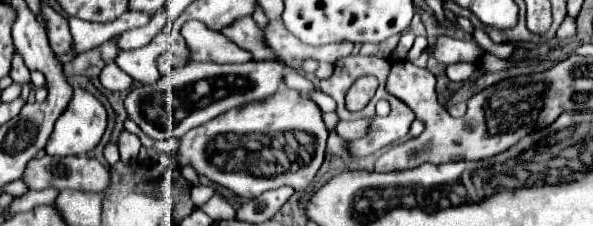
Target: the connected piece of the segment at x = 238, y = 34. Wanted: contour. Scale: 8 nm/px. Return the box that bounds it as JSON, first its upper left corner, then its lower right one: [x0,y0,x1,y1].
[222,17,278,61]

